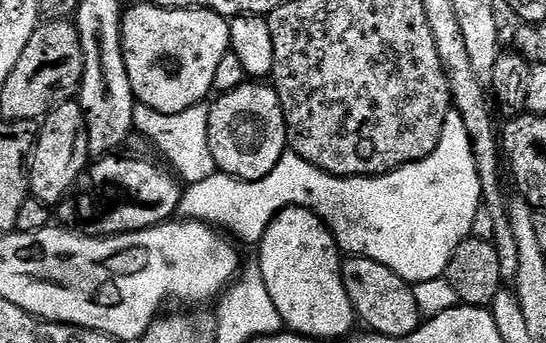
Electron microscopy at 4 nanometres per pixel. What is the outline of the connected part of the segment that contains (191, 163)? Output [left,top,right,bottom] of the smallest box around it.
[133,103,216,185]

